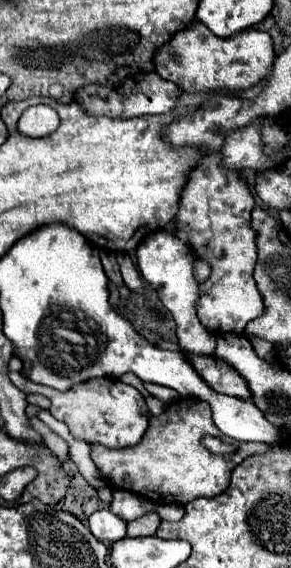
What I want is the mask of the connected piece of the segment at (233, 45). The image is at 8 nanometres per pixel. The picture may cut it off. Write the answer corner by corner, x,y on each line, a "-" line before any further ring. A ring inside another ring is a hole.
194,22
190,28
178,32
154,60
156,72
164,80
174,82
184,92
226,90
232,94
256,86
266,74
270,74
272,62
272,38
266,32
248,28
230,38
218,38
202,22

